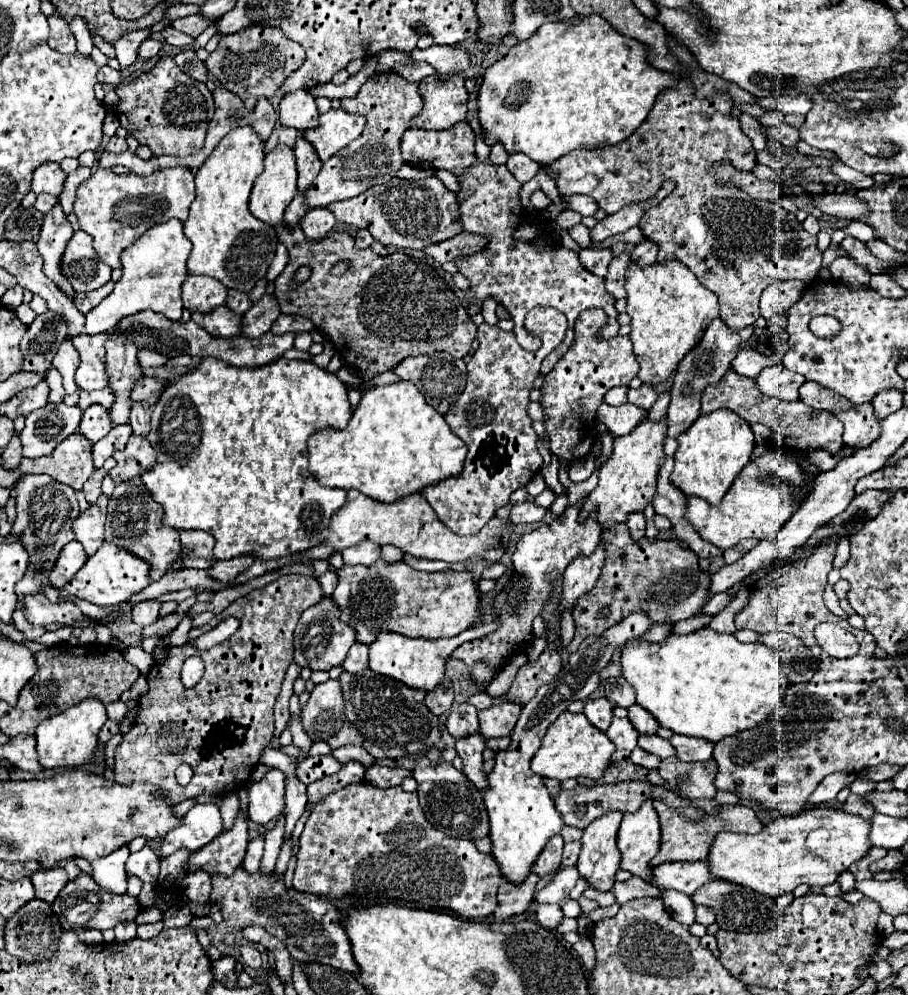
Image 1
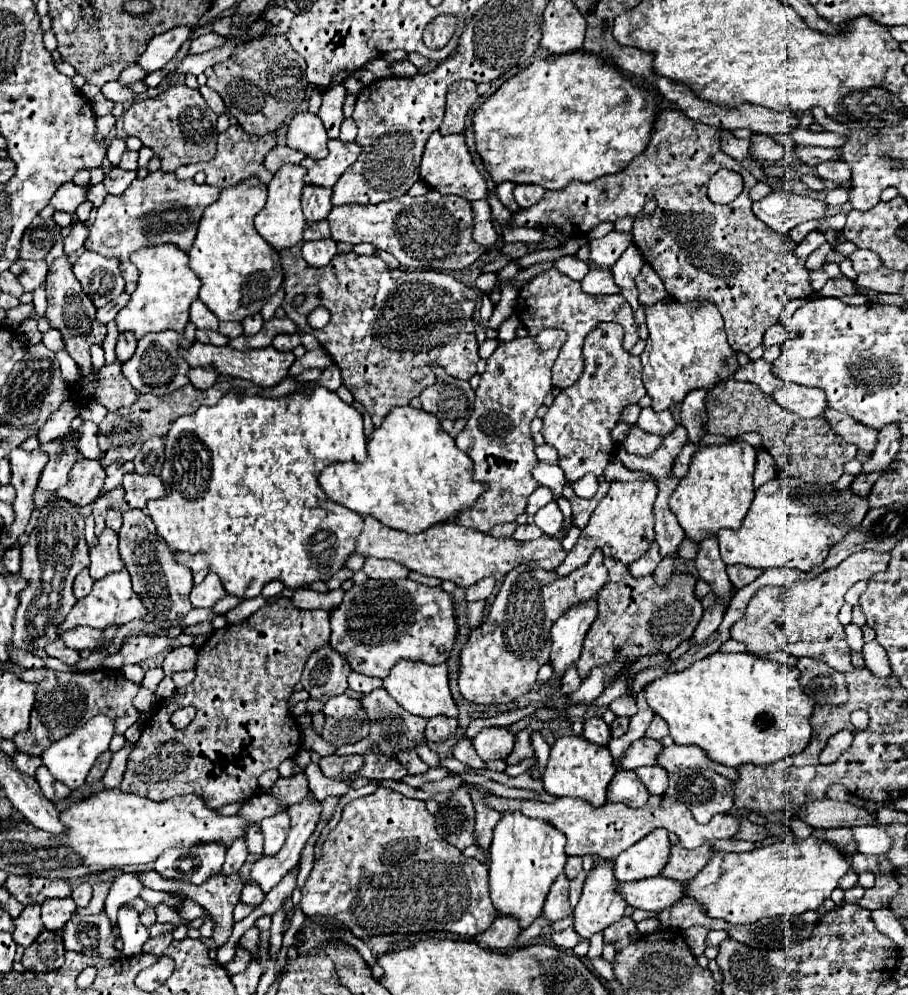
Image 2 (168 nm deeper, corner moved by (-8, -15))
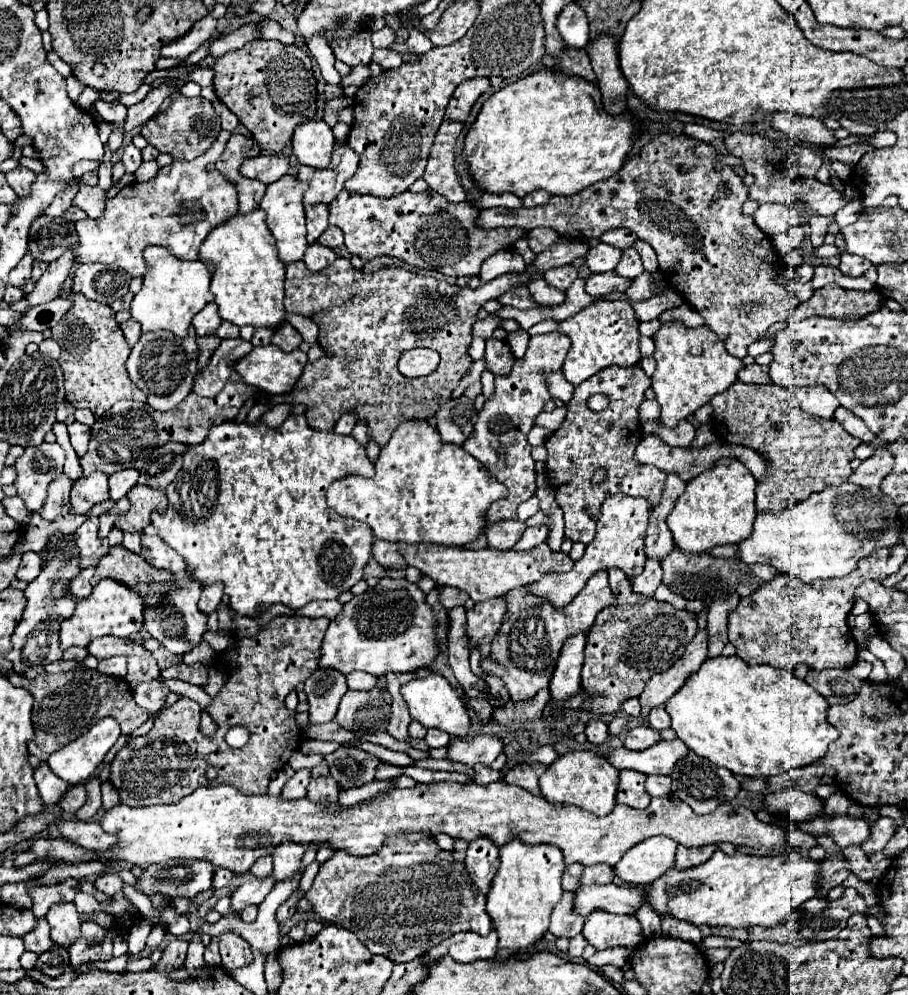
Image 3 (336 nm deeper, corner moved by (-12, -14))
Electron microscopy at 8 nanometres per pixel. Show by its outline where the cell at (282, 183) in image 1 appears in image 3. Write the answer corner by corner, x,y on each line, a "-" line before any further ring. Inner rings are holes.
283,175
279,181
269,183
267,191
259,203
259,207
267,213
267,227
273,233
279,249
279,259
287,265
293,261
301,261
307,249
305,241
305,211
303,211
303,195
307,191
307,183
297,181
293,175

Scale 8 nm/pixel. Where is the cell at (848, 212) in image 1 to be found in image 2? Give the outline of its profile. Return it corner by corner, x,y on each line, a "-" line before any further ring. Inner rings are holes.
777,190
755,202
755,216
781,234
787,234
807,220
821,220
825,212
827,204
823,200
795,192

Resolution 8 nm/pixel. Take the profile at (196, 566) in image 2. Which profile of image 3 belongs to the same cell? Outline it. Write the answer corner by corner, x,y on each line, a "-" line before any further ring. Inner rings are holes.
145,533
141,537
141,547
143,547
143,559
147,563
151,563
153,567
159,567
159,569
169,569
173,571
175,575
177,573
185,573
185,567
183,567
183,557
179,553
175,553
171,547
167,547
167,543
163,543
159,539
159,535
155,533

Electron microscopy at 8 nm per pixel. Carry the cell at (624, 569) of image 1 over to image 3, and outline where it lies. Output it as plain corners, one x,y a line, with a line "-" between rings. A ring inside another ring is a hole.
615,569
609,571
609,585
615,595
615,605
607,611
601,611
599,619
595,621
595,627
587,633
587,645
585,645
585,663
581,671
581,687
587,699
583,701
583,711
593,711
597,715
613,715
621,711
621,703
631,697
639,697
645,683
651,675
667,671
683,653
689,641
697,633
697,621
689,611
679,611
669,603
659,603
655,599
645,599
631,589
631,581
623,575
623,571

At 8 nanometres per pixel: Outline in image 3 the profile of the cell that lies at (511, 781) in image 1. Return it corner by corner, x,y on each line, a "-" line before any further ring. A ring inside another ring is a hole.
513,839
499,849
501,867
493,879
491,891
487,895
487,913
491,917
493,929
499,935
499,949
509,949
519,953
533,943
537,943
549,929
549,915
563,897
561,875
563,875
563,855
557,847
539,845
529,847

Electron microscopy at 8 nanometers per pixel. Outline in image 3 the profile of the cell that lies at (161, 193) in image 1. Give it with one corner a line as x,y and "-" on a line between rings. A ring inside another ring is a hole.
221,130
209,151
193,161
175,161
163,167
153,181
131,183
113,199
107,199
103,217
77,221
79,247
75,263
107,263
129,271
131,277
145,275
143,249
149,245
165,245
179,259
201,259
199,247
211,229
219,227
237,213
237,191
219,171
207,171
207,163
219,159
231,133

